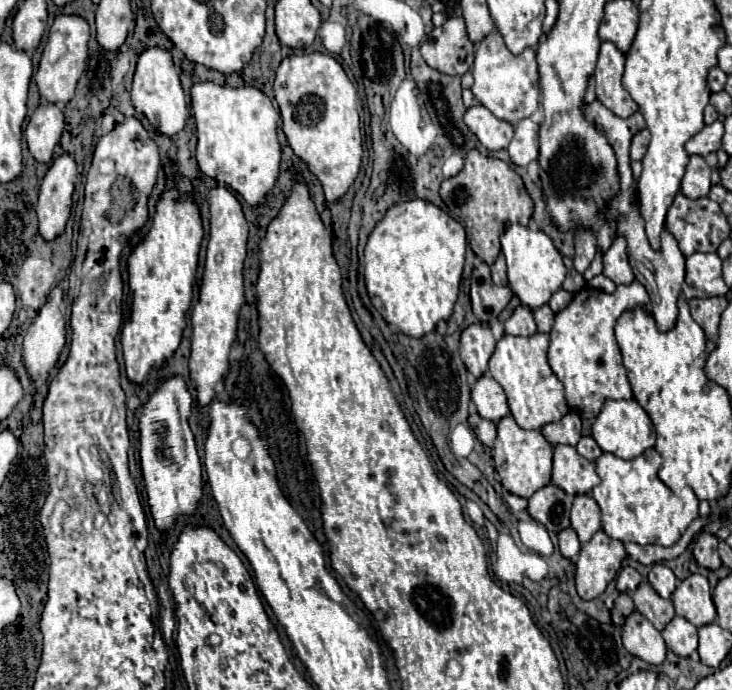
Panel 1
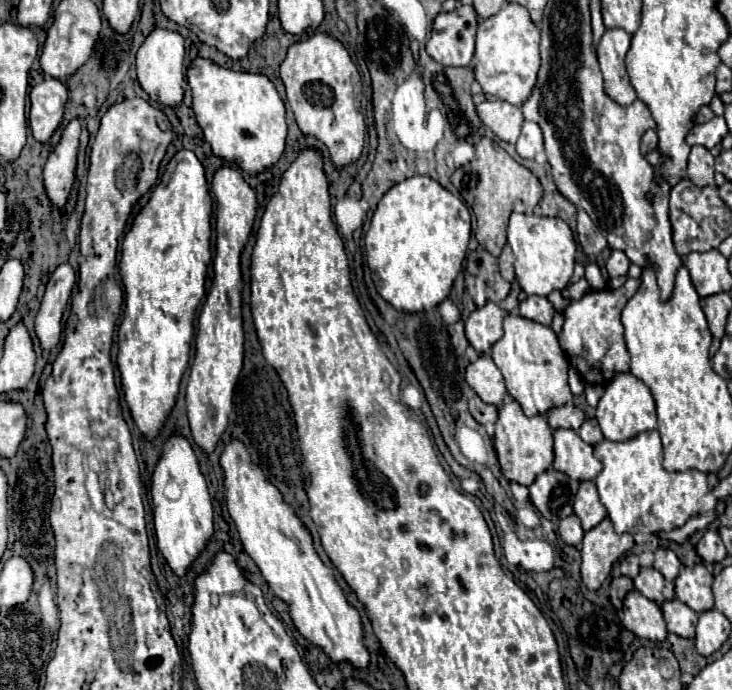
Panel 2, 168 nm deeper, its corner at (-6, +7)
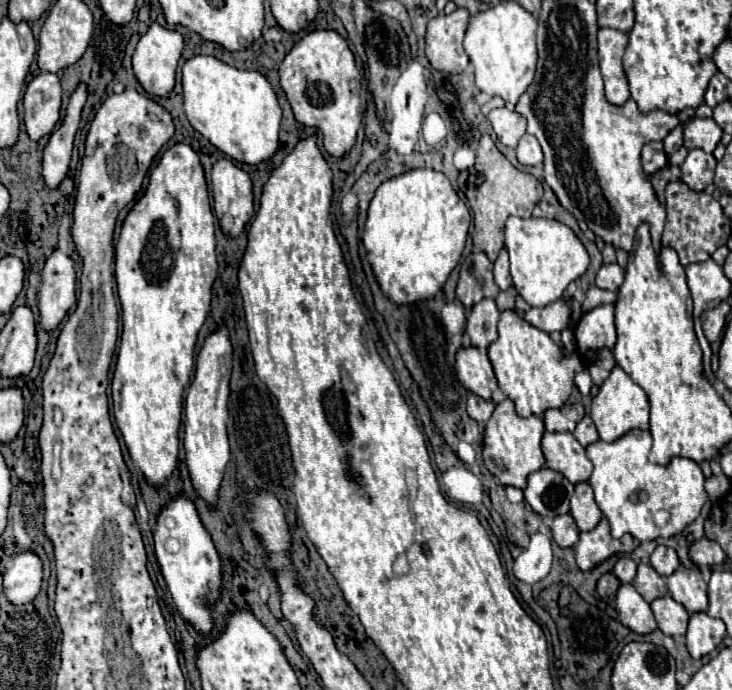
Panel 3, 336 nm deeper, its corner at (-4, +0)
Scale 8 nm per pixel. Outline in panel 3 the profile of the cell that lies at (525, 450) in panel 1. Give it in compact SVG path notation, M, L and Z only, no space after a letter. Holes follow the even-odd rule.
M504 399L496 405L492 417L486 423L484 439L482 439L482 459L486 469L498 477L502 485L512 485L518 489L526 487L526 479L530 473L542 469L546 465L544 453L540 449L540 439L544 435L544 421L538 415L518 417L514 411L514 403Z

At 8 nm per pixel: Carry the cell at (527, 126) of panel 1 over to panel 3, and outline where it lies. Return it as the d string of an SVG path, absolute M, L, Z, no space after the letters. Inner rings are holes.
M524 135L516 147L516 155L518 161L522 165L542 165L542 149L538 139L534 139L534 135Z

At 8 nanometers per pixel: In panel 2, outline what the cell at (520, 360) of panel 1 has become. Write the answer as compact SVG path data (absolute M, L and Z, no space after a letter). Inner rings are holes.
M506 316L504 336L492 346L492 360L506 380L508 394L522 406L526 416L544 416L548 410L572 402L572 392L568 388L570 364L550 326L542 326L522 316Z

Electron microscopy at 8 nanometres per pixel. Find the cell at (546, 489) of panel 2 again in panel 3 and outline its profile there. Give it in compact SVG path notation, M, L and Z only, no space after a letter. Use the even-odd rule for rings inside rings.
M542 467L528 475L528 485L524 487L524 497L538 515L556 517L570 511L570 497L574 485L558 471Z

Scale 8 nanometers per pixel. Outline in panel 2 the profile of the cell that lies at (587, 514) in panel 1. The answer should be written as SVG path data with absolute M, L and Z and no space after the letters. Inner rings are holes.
M580 482L574 514L580 518L584 530L592 530L596 524L600 524L600 520L608 516L608 512L604 512L604 504L600 504L600 496L596 496L594 482Z

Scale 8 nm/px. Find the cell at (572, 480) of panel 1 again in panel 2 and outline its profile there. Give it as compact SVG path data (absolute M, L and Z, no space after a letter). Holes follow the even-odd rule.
M572 430L554 432L554 464L558 472L572 476L572 480L594 480L600 474L600 460L594 458L594 450Z

